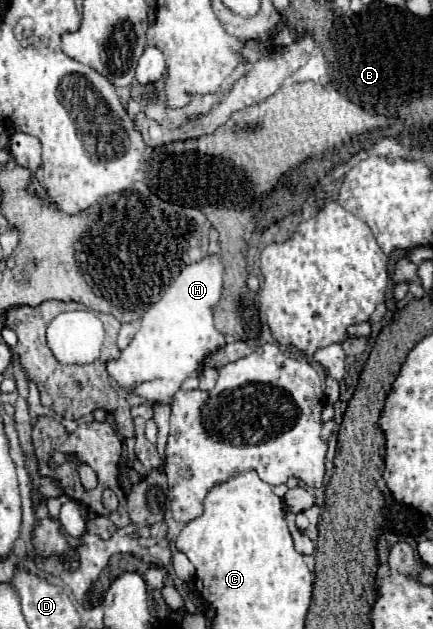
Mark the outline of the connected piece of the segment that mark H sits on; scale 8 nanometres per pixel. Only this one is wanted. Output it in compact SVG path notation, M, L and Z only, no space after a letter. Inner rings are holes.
M218 254L184 266L164 296L142 316L142 328L132 344L122 350L118 360L108 362L110 376L122 388L142 390L138 394L150 402L172 402L180 384L190 376L198 376L204 356L226 344L224 336L214 326L212 314L212 308L222 298L222 280L224 262Z

